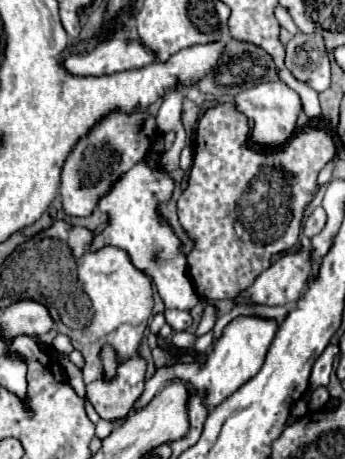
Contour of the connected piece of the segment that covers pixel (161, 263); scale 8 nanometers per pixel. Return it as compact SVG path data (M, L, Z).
M138 162L130 172L126 172L126 176L122 176L122 180L118 180L118 184L114 184L114 188L110 188L106 196L102 196L102 200L98 200L98 210L108 214L110 226L96 234L92 250L98 250L106 244L126 250L132 258L132 264L154 280L166 308L190 310L200 302L200 298L196 296L194 286L188 278L186 256L180 252L182 244L174 236L170 226L158 218L158 206L172 196L172 190L174 182L166 172Z

